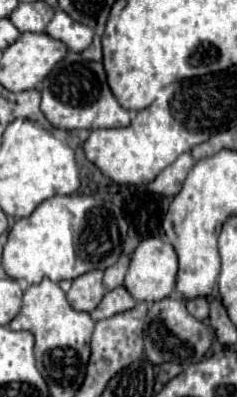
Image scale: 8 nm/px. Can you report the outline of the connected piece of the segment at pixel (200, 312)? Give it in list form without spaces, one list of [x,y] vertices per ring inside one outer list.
[[[205,296],[187,300],[185,306],[187,306],[187,310],[189,310],[195,318],[199,318],[199,320],[205,320],[205,318],[209,316],[209,304],[207,304],[207,298],[205,298]]]

